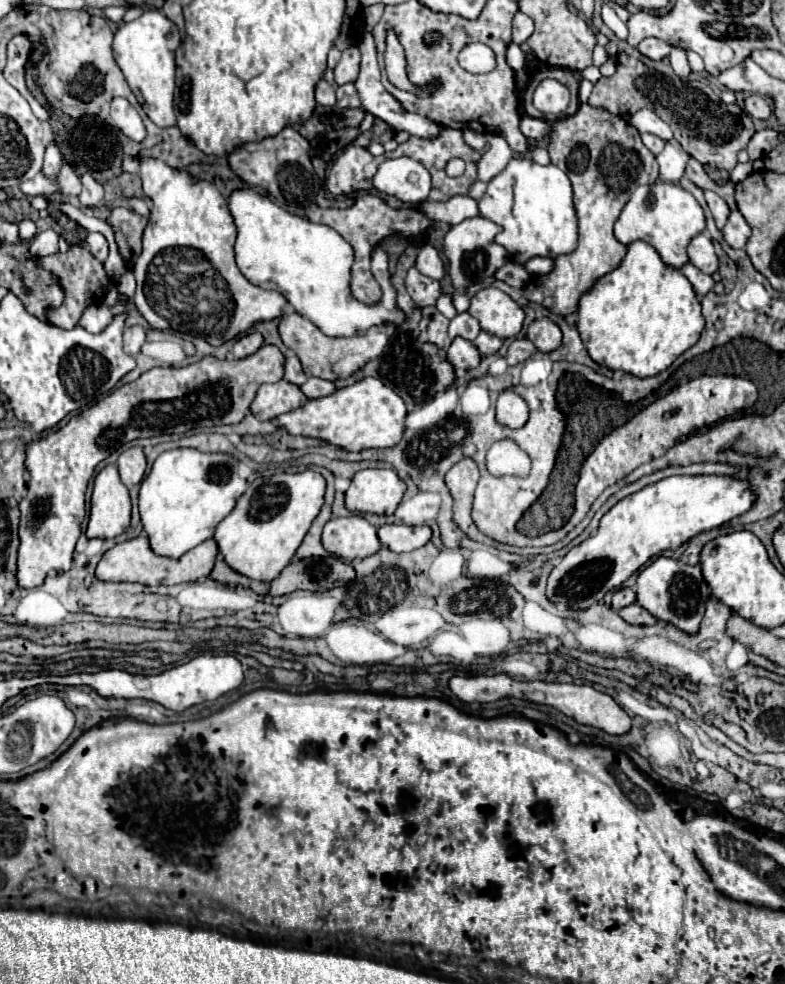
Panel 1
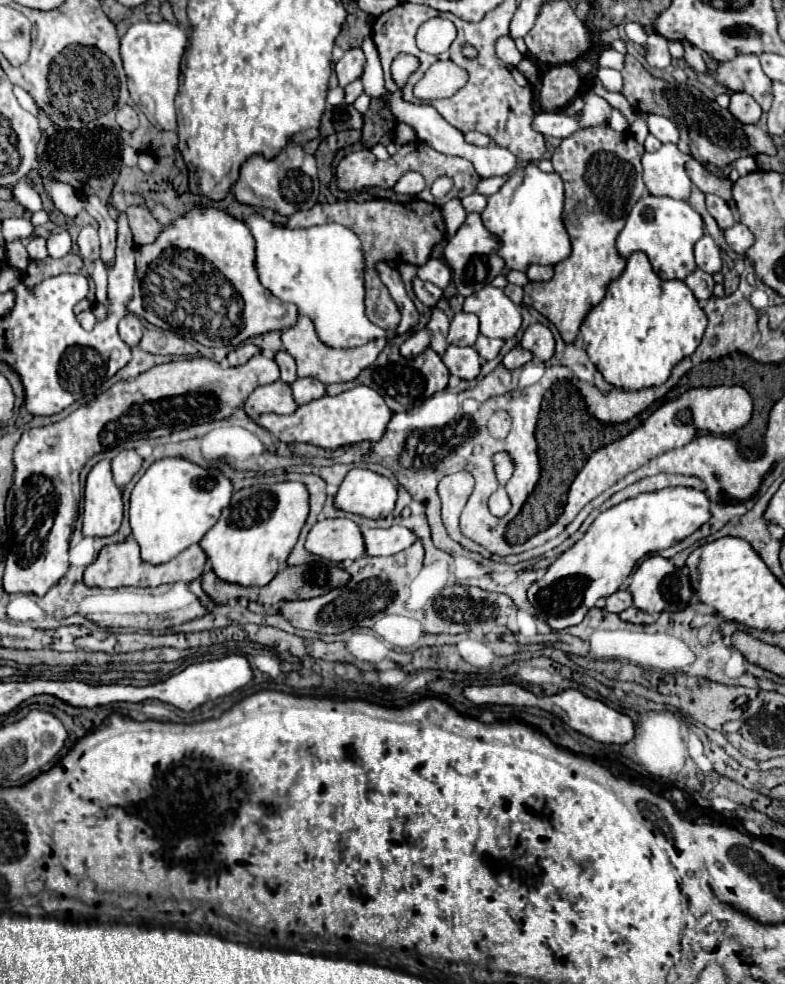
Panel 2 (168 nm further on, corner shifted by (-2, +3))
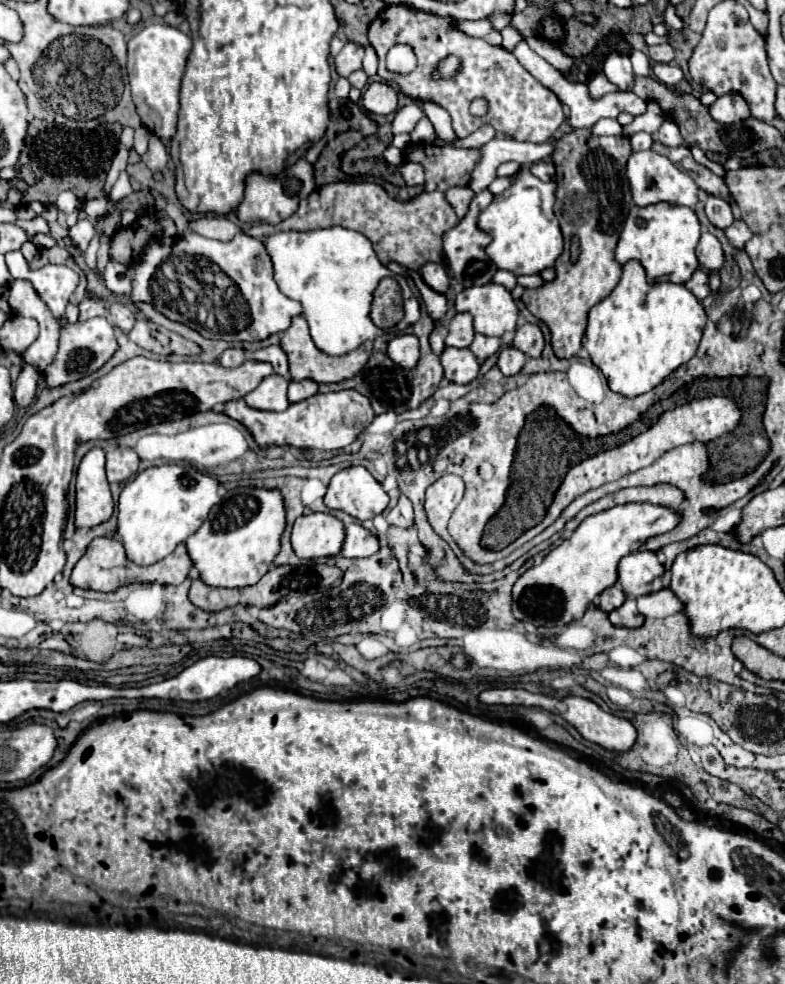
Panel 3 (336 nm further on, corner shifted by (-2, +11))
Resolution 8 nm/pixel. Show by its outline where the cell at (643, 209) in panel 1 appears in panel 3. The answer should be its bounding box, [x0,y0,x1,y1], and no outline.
[616,203,700,283]

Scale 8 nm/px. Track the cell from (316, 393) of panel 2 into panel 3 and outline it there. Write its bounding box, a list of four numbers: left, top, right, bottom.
[288,379,318,403]

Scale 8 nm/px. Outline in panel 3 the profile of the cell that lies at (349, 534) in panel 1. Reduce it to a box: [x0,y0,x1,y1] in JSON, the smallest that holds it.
[290,513,344,559]

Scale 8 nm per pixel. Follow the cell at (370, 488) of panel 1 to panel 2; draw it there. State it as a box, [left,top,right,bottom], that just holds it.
[334,469,398,519]

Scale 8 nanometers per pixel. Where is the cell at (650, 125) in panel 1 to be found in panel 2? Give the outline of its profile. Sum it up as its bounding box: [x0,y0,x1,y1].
[642,113,678,143]

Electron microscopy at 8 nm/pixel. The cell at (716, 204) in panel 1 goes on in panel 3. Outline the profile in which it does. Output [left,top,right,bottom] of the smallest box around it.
[704,195,734,229]

